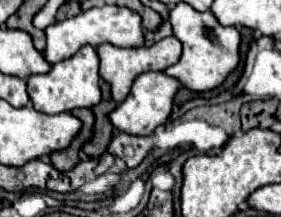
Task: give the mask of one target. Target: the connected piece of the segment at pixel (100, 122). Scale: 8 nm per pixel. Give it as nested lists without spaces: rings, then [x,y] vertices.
[[[105,97],[99,105],[93,107],[95,113],[95,127],[91,139],[83,145],[83,153],[87,157],[99,157],[107,151],[113,135],[113,125],[109,123],[109,113],[117,107],[117,103],[111,97]]]

